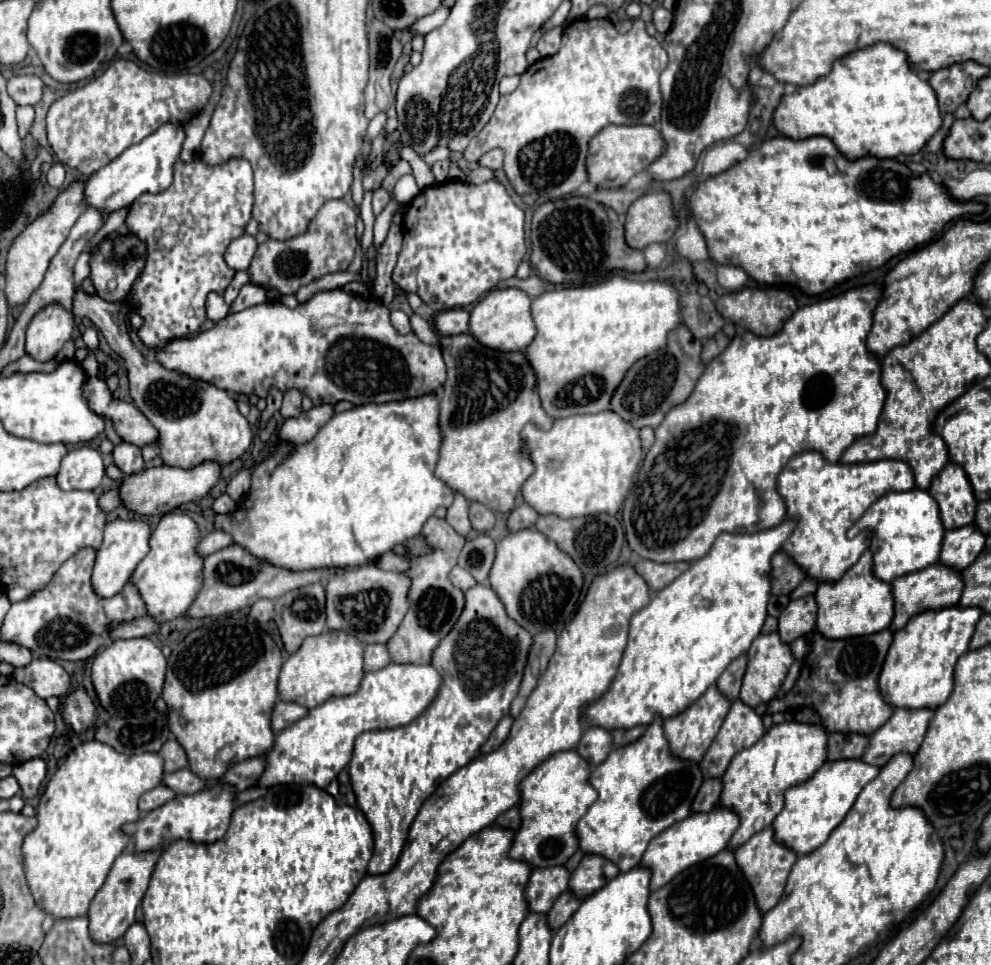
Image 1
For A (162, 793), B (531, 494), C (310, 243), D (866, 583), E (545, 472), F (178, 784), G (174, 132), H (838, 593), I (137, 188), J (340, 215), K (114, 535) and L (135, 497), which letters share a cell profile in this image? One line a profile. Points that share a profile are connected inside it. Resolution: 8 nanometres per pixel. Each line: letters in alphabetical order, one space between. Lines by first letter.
A
B E
C J
D H
F
G I
K
L

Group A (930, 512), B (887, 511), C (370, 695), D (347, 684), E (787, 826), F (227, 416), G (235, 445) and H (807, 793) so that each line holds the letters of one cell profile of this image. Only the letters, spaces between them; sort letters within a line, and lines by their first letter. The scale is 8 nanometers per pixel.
A B
C
D
E H
F G

